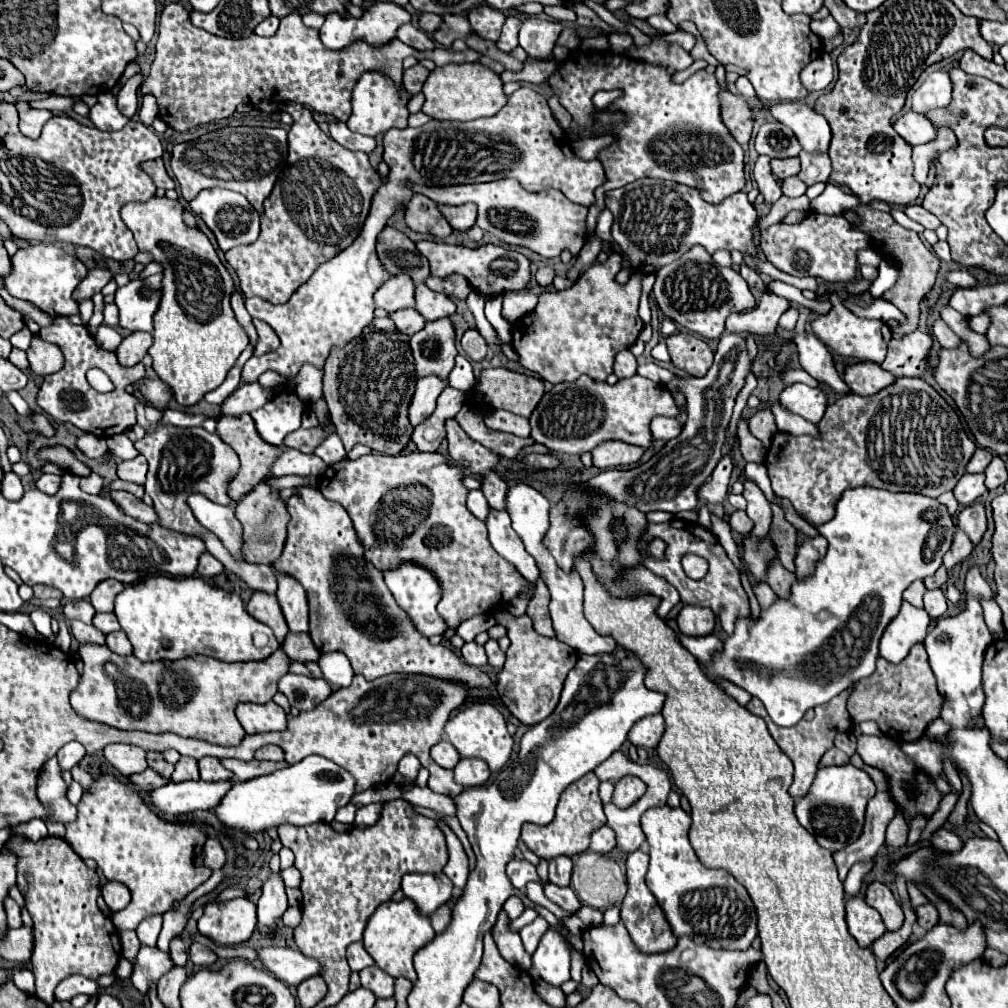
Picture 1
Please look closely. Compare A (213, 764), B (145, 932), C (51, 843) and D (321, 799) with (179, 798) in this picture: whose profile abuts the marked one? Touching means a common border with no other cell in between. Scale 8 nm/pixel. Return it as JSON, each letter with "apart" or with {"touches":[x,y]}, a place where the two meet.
{"A":{"touches":[215,781]},"B":"apart","C":"apart","D":{"touches":[223,796]}}

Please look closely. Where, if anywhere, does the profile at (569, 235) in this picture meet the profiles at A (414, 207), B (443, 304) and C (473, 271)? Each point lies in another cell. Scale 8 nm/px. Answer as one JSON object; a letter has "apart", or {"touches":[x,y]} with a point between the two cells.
{"A":{"touches":[427,197]},"B":"apart","C":{"touches":[503,244]}}

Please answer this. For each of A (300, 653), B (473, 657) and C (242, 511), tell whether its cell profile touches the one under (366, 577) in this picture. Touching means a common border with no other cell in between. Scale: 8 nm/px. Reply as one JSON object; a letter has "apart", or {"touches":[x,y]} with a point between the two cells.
{"A":{"touches":[313,642]},"B":{"touches":[469,664]},"C":{"touches":[286,531]}}

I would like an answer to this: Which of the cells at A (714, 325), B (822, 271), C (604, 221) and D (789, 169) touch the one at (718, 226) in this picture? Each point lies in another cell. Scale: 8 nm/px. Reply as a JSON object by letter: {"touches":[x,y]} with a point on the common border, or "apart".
{"A":{"touches":[684,253]},"B":{"touches":[765,257]},"C":{"touches":[610,230]},"D":"apart"}

